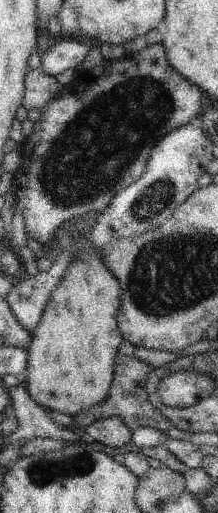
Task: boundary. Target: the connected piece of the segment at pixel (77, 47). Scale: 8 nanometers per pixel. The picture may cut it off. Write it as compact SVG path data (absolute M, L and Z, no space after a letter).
M76 41L58 42L58 44L50 46L48 52L42 54L40 69L54 77L65 70L78 69L91 50L92 48L88 44L80 44Z

